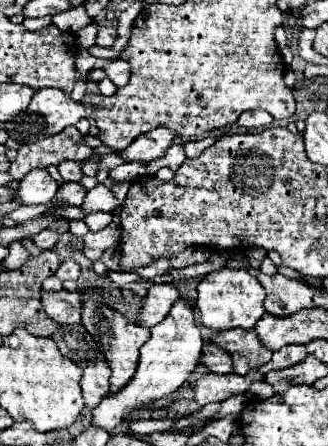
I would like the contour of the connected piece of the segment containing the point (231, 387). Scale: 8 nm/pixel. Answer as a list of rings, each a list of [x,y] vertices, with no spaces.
[[[255,371],[247,375],[237,375],[237,373],[227,373],[227,375],[217,375],[217,373],[203,373],[201,379],[193,387],[195,401],[203,407],[207,403],[223,401],[233,393],[247,393],[251,383],[259,379]]]

